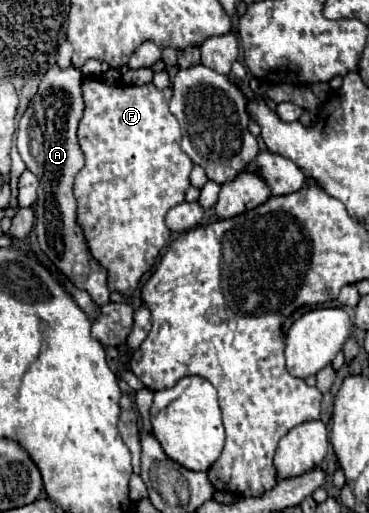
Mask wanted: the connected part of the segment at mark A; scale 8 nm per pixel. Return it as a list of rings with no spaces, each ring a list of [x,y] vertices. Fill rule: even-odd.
[[[52,66],[32,98],[34,110],[26,110],[18,122],[16,146],[26,168],[38,176],[40,190],[44,192],[44,208],[36,208],[36,236],[42,252],[76,288],[86,290],[94,304],[104,306],[110,296],[106,288],[106,270],[92,258],[84,244],[82,230],[76,224],[76,198],[72,194],[74,176],[84,166],[84,156],[76,140],[76,128],[84,110],[80,82],[82,72],[78,68],[60,70]]]

